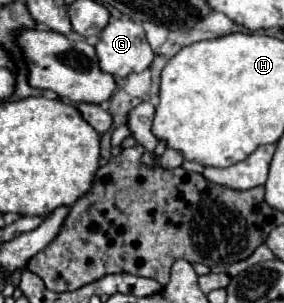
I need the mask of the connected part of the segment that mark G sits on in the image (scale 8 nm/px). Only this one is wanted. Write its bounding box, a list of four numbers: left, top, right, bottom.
[95,18,155,78]

